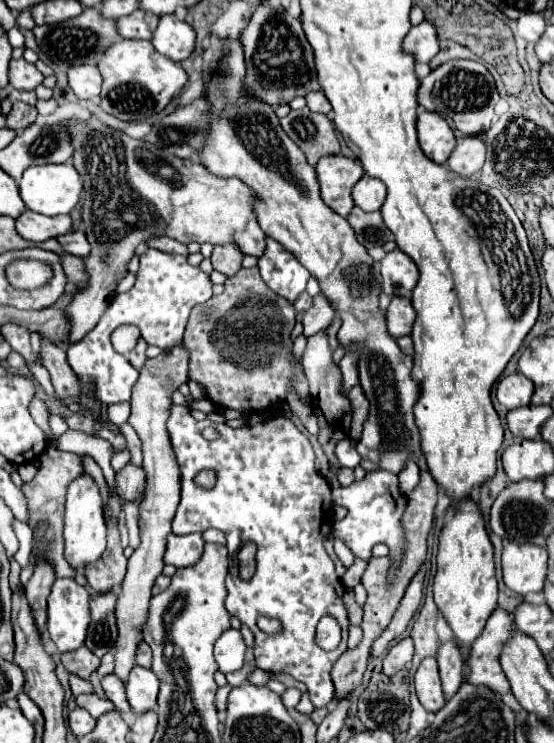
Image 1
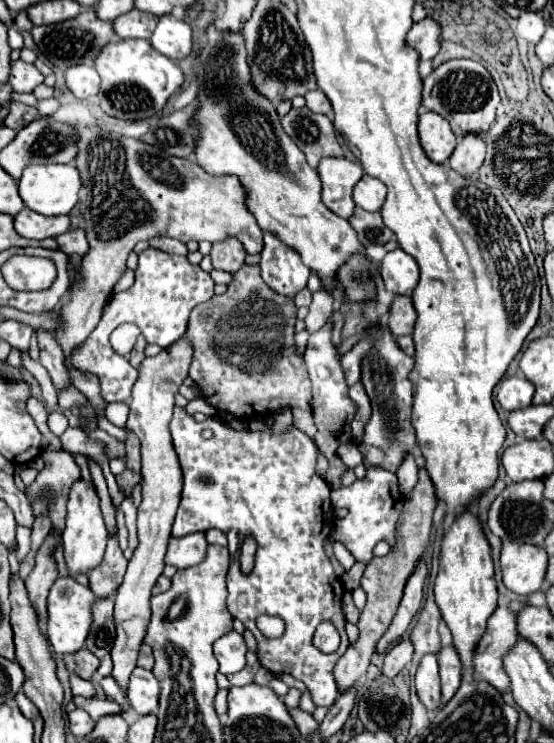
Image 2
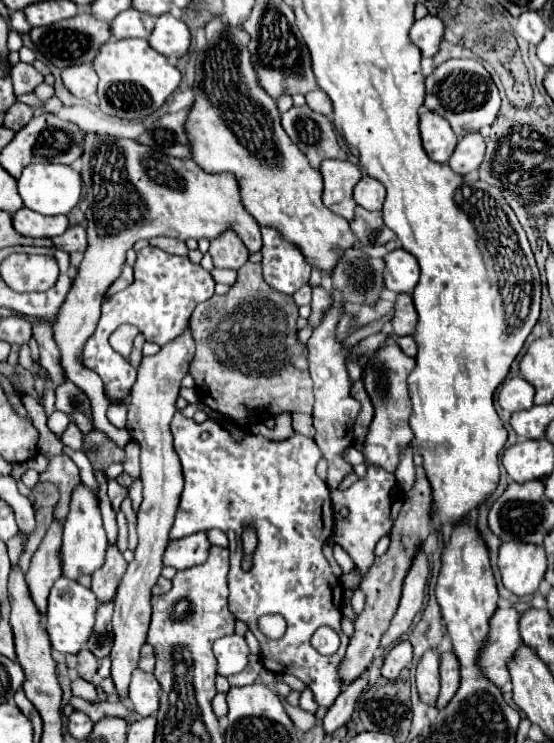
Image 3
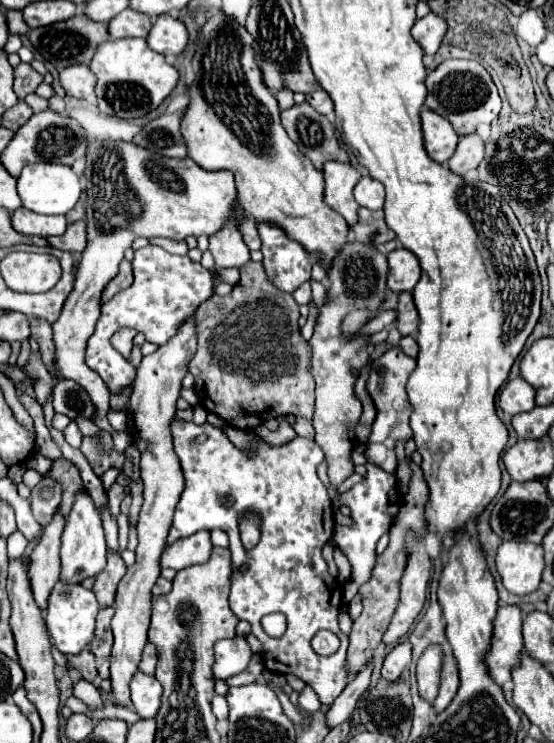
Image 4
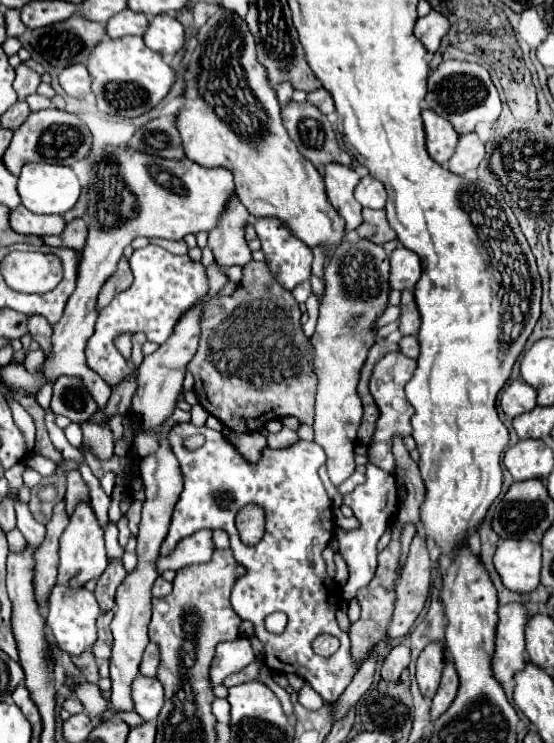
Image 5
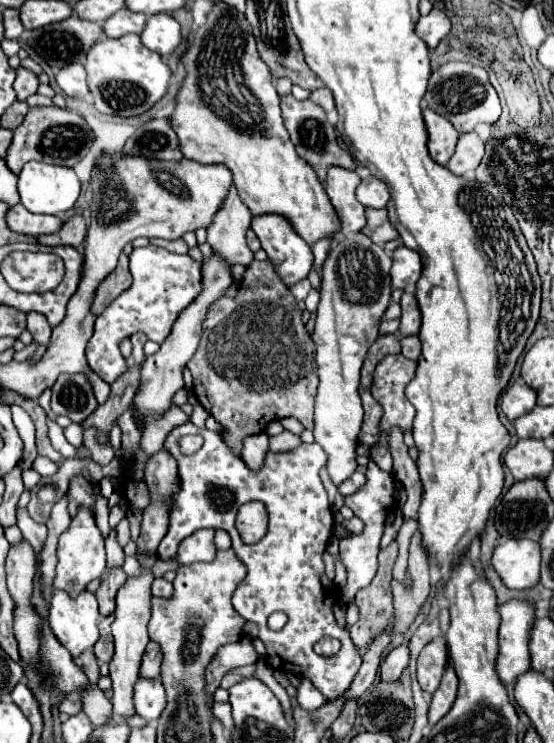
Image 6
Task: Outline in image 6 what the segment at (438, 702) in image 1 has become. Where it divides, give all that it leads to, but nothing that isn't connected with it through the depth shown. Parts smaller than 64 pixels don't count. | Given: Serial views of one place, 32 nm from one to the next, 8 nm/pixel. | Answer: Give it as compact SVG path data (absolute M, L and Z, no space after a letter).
M444 636L432 640L418 656L418 682L424 692L436 692L444 668L448 666L448 646Z

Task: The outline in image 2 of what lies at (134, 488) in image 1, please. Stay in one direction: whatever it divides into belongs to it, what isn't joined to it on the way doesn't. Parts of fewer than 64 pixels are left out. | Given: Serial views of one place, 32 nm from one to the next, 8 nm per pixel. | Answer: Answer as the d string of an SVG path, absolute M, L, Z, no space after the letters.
M124 470L122 474L116 476L116 482L118 482L118 486L122 488L124 494L130 494L130 490L132 490L138 482L142 482L142 476L140 476L140 474L134 474L134 472L130 472L130 470Z

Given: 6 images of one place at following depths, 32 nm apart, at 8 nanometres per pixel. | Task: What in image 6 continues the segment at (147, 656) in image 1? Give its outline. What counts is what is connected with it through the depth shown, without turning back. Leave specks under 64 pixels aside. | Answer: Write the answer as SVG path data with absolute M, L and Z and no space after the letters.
M148 642L144 658L142 658L142 666L140 666L140 676L142 678L160 678L160 664L162 664L162 652L160 652L160 644L156 642Z

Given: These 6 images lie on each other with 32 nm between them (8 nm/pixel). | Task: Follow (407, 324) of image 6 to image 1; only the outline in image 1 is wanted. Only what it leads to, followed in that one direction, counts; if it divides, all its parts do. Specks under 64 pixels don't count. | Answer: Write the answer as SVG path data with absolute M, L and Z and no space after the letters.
M392 298L390 306L388 306L388 312L386 312L386 322L388 322L388 332L394 336L394 338L400 338L400 336L406 336L412 332L412 324L416 320L416 312L414 312L414 306L410 304L408 298Z

